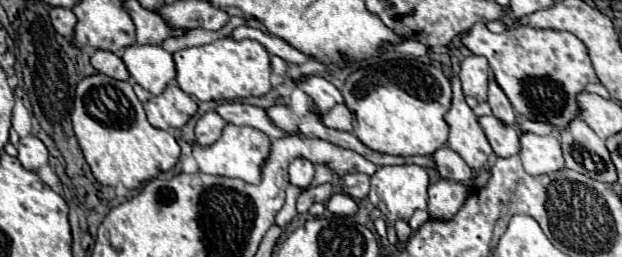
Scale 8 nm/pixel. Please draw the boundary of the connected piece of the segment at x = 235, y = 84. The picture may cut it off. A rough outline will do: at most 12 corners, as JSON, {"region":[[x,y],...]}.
{"region":[[219,38],[173,54],[177,86],[229,102],[271,88],[269,52]]}

